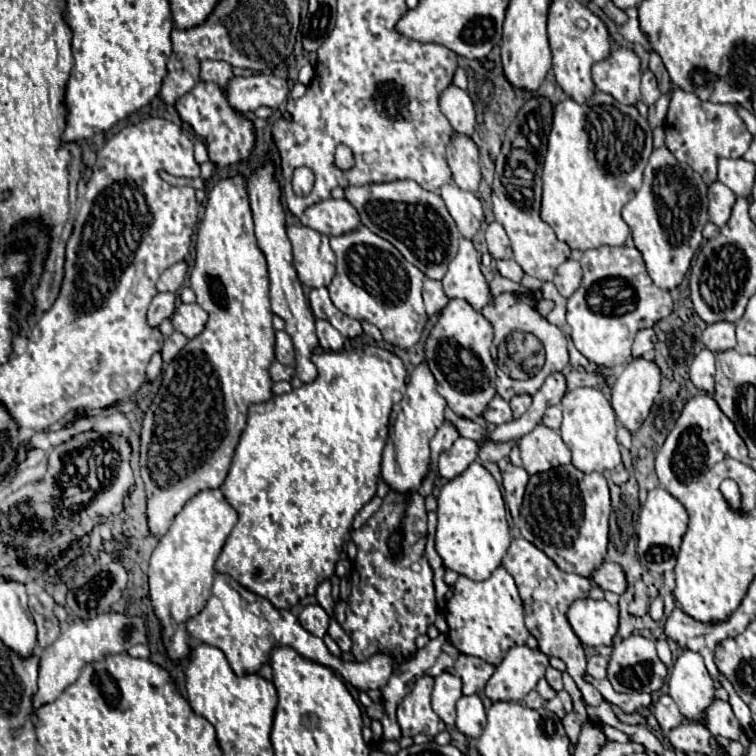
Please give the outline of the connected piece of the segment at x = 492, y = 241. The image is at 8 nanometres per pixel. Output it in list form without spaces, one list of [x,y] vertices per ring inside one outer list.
[[[492,221],[486,229],[486,243],[488,243],[488,251],[494,259],[510,259],[512,257],[512,249],[510,249],[510,241],[508,235],[504,231],[504,227],[498,221]]]

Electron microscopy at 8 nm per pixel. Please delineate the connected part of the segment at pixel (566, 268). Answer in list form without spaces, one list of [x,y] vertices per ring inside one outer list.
[[[564,261],[558,269],[556,269],[556,275],[554,275],[554,285],[556,289],[560,291],[562,297],[570,297],[582,283],[582,267],[578,261]]]

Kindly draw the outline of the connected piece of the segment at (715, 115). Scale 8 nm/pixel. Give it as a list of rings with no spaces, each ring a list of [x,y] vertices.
[[[674,89],[672,93],[668,115],[664,121],[664,133],[670,153],[678,161],[688,163],[696,173],[700,173],[706,185],[712,185],[716,181],[716,167],[720,157],[738,159],[748,151],[752,143],[752,133],[746,129],[736,107],[700,101],[696,95],[682,89]]]

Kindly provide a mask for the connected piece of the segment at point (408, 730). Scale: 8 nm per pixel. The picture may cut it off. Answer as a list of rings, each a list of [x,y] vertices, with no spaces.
[[[422,677],[416,681],[412,693],[404,697],[398,707],[398,723],[402,727],[402,735],[414,737],[418,733],[438,735],[444,731],[444,721],[430,707],[430,693],[434,687],[432,677]]]

